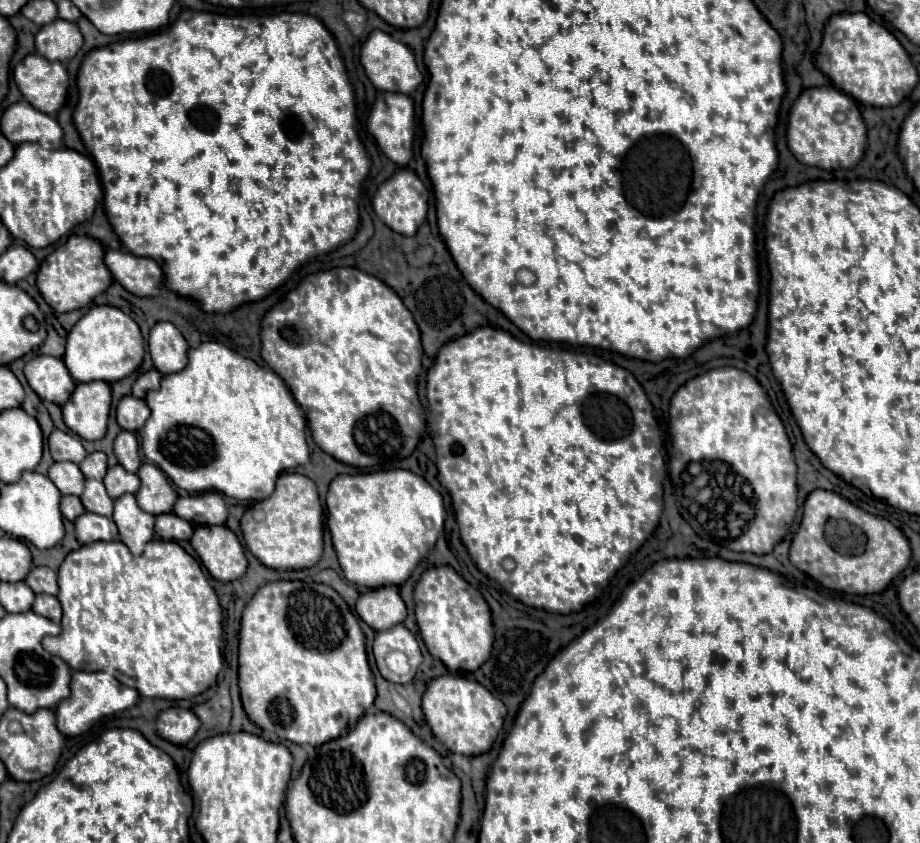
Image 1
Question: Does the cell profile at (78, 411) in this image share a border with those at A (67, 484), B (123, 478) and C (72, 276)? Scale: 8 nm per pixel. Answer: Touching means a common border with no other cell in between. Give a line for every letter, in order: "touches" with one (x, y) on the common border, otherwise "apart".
A: apart
B: apart
C: apart

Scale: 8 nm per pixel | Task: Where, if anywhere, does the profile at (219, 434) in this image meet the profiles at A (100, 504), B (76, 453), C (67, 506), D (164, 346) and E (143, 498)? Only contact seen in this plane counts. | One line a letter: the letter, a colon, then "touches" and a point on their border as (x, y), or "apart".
A: apart
B: apart
C: apart
D: touches (181, 369)
E: touches (164, 473)

